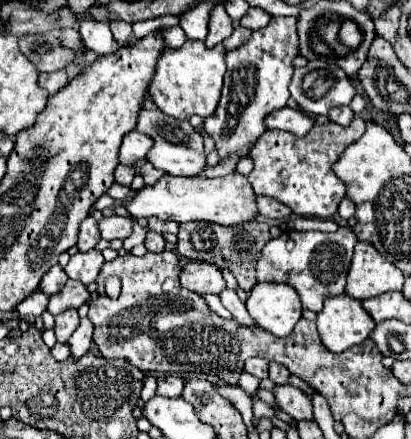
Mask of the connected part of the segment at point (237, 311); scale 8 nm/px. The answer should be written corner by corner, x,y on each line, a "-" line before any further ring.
226,288
224,292
220,292
220,300
222,300
224,308
232,312
232,316
234,316
236,322
240,322
240,324
256,324
256,322
250,318
250,314
248,314
248,310
246,310
246,304
238,298
238,294
236,294
234,290
228,290
228,288

